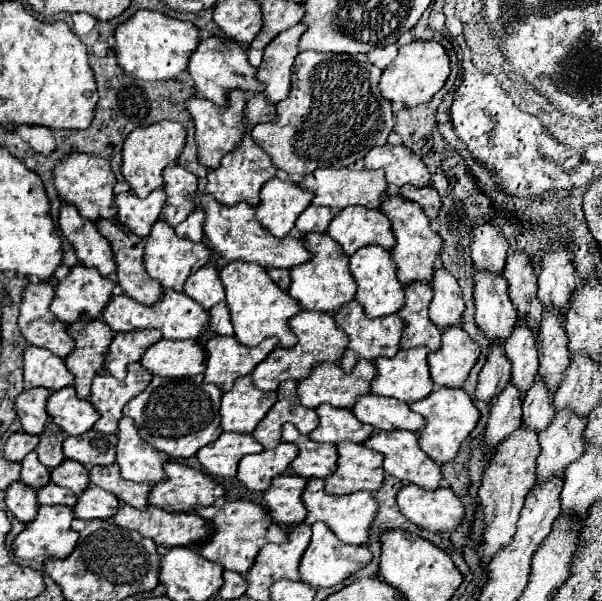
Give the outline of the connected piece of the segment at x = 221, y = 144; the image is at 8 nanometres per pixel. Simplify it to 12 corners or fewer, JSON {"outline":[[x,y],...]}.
{"outline":[[244,91],[224,107],[190,97],[198,161],[208,169],[236,147],[248,125]]}

